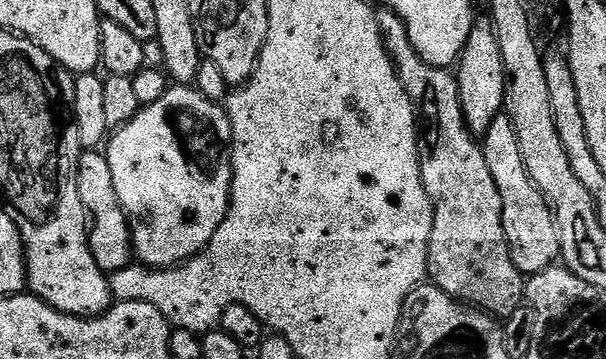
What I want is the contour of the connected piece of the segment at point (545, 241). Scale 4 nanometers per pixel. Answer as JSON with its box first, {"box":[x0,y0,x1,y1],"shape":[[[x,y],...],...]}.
{"box":[480,112,561,276],"shape":[[[502,112],[480,139],[480,143],[483,160],[487,160],[487,168],[491,168],[491,176],[495,176],[495,184],[503,200],[503,232],[511,260],[522,276],[543,272],[561,257],[557,219],[553,217],[545,198],[523,164],[523,152],[519,152],[515,124],[511,124],[509,117]]]}

